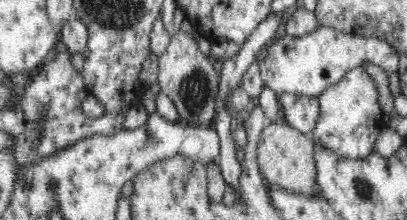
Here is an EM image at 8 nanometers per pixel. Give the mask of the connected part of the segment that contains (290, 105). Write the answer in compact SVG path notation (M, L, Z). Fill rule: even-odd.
M288 93L278 94L277 97L288 125L307 136L316 129L320 116L318 97Z

